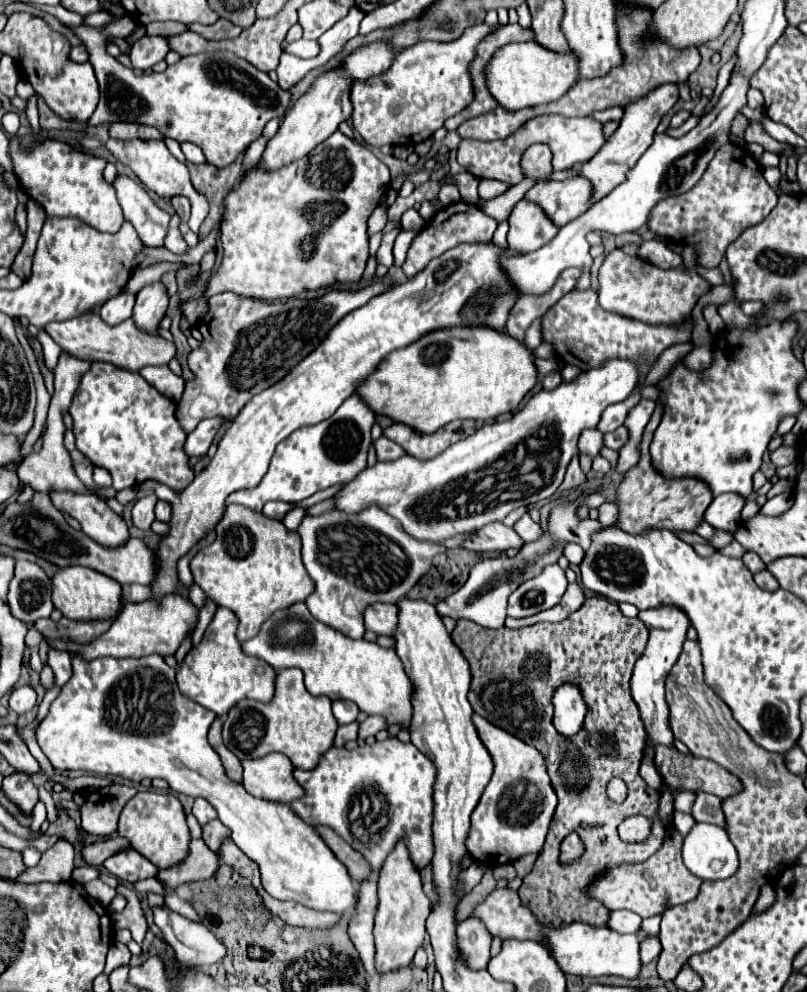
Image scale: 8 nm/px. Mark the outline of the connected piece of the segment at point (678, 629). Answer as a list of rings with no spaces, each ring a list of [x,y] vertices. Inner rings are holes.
[[[678,607],[644,609],[638,613],[638,617],[648,627],[650,639],[648,639],[644,653],[636,661],[630,689],[632,689],[632,699],[636,701],[636,705],[640,709],[640,715],[642,715],[642,721],[646,725],[646,733],[648,733],[648,743],[646,743],[644,753],[648,757],[654,757],[654,745],[660,743],[660,745],[672,747],[672,741],[674,741],[674,735],[672,735],[670,723],[668,723],[670,713],[668,713],[668,705],[664,699],[664,681],[666,681],[672,665],[676,663],[680,651],[682,651],[682,643],[686,641],[686,631],[690,627],[690,619],[686,619],[686,613],[678,611]]]

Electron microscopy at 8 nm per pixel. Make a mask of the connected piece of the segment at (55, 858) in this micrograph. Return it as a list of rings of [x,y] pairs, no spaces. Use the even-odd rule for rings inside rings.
[[[58,839],[36,867],[30,867],[24,875],[16,877],[14,883],[42,883],[42,881],[68,881],[74,869],[74,847],[68,839]]]

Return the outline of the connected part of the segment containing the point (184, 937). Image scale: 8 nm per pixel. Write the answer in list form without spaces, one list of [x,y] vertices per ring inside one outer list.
[[[168,907],[154,909],[154,923],[162,929],[164,939],[176,953],[176,959],[184,965],[208,967],[226,957],[226,947],[210,929],[172,913]]]

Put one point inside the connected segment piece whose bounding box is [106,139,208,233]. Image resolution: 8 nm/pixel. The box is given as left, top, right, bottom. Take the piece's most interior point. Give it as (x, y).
(152, 163)

